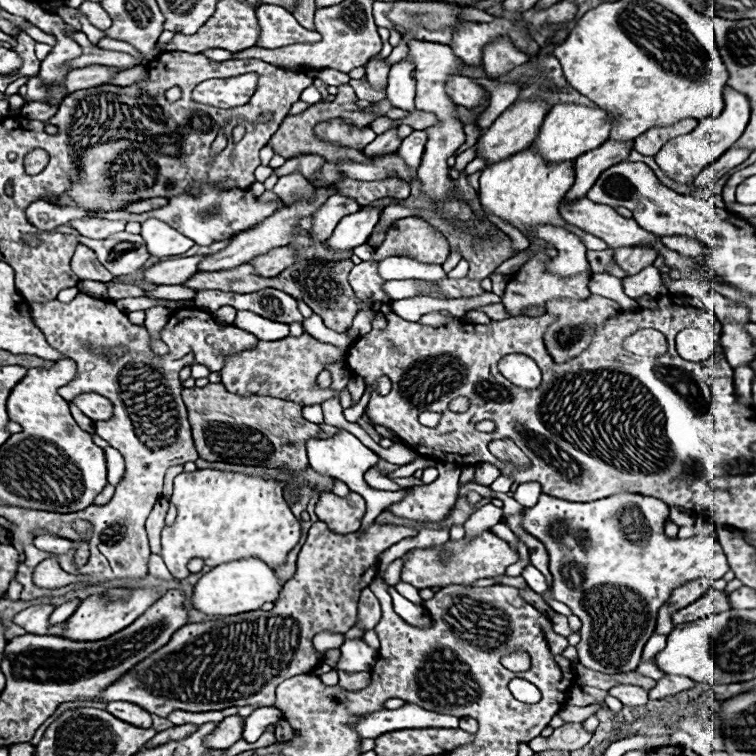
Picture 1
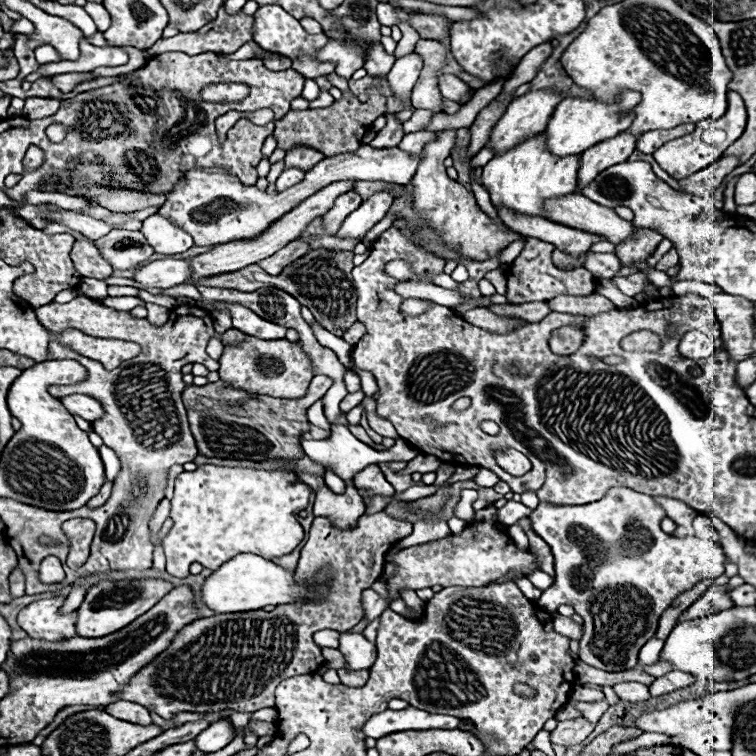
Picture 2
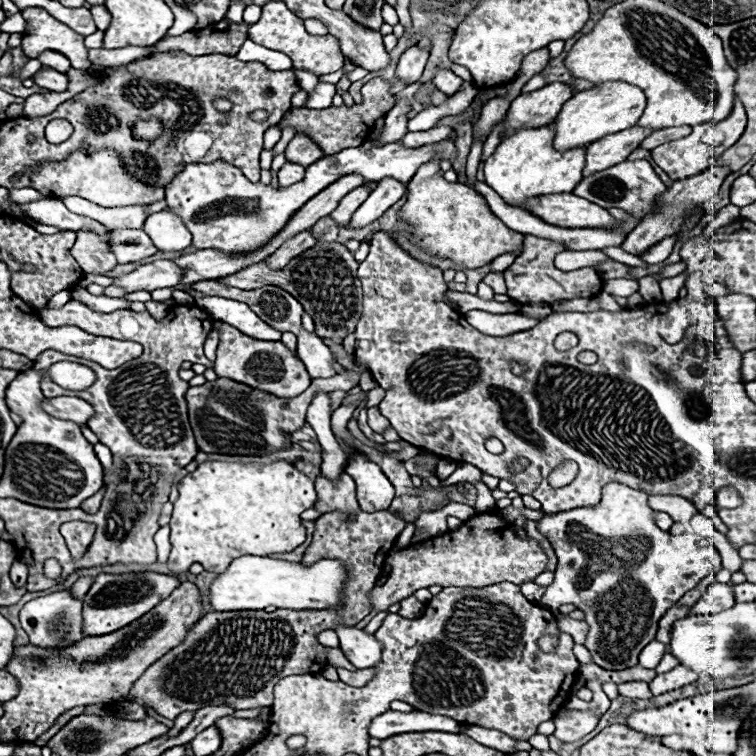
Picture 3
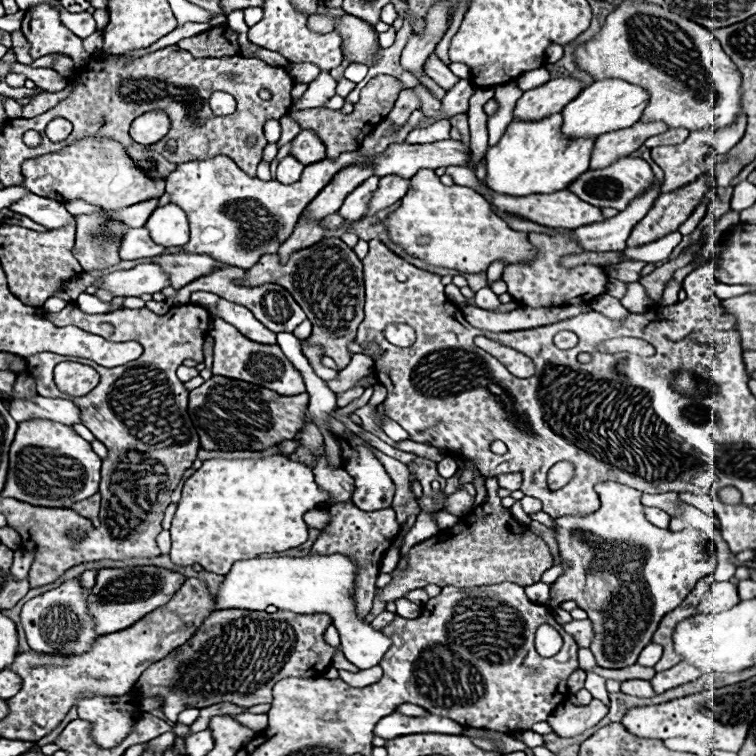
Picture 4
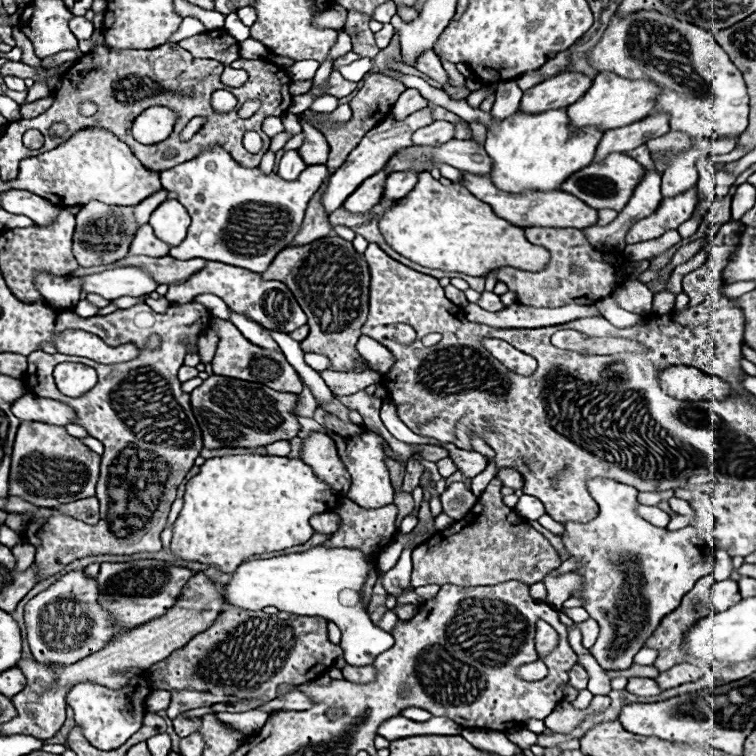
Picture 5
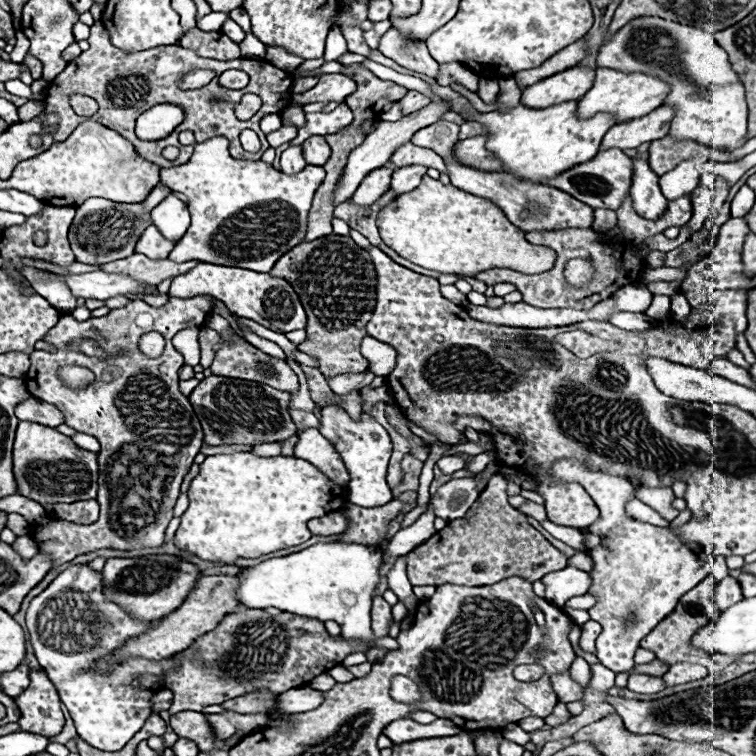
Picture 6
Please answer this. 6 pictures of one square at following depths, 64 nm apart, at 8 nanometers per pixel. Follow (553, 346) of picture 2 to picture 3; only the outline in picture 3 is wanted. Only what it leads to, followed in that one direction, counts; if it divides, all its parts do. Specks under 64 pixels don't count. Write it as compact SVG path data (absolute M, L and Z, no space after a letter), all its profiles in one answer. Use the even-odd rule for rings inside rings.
M560 332L558 336L556 336L556 340L554 340L554 346L556 346L556 350L570 350L570 348L574 348L578 344L578 336L574 334L574 332Z

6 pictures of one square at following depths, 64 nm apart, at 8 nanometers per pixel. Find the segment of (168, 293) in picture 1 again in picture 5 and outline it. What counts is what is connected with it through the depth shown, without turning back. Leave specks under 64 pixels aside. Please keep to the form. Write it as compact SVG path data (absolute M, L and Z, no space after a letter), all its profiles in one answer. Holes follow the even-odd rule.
M230 310L230 322L232 322L232 324L244 334L244 338L248 338L252 344L256 344L256 346L260 346L260 348L266 348L266 350L280 350L278 344L272 340L272 336L270 336L258 322L252 322L252 318Z

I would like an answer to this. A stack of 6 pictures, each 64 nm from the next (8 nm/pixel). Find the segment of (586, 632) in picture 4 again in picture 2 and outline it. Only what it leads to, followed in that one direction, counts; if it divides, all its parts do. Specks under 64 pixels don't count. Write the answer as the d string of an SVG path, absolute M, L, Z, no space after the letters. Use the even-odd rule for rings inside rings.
M560 614L554 616L554 630L556 630L558 634L562 634L562 636L576 638L576 640L582 636L582 626L580 626L580 624L574 624L570 618L560 616Z

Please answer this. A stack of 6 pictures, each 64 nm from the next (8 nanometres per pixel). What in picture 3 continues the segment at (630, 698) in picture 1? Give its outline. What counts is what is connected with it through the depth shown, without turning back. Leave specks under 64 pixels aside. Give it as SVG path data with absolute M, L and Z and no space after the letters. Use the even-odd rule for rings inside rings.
M624 682L618 686L618 692L620 696L626 696L626 698L638 698L638 700L652 698L646 682Z

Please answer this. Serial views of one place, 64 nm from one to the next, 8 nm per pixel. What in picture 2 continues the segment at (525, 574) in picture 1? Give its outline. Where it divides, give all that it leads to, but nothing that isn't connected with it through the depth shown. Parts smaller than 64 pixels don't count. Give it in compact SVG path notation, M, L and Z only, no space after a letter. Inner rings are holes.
M534 570L534 572L528 576L528 580L530 580L538 590L546 590L546 588L552 584L552 578L550 578L548 574L544 574L542 570Z

